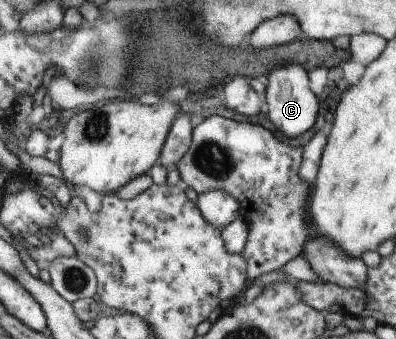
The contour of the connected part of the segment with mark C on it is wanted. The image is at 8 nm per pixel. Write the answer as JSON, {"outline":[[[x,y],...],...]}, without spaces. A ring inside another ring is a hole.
{"outline":[[[286,64],[268,72],[265,81],[265,93],[268,103],[267,118],[286,138],[296,138],[304,134],[316,122],[319,104],[317,96],[310,88],[309,72],[300,64]]]}

